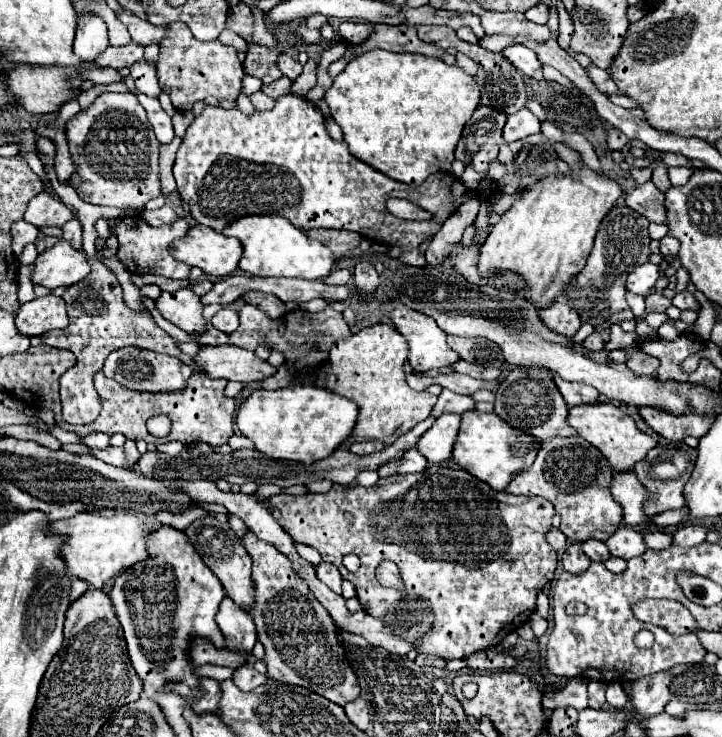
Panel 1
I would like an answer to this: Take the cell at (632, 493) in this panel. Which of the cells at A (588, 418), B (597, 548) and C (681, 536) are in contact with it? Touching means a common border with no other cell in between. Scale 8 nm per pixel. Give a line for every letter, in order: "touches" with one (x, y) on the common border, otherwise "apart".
A: touches (622, 471)
B: apart
C: apart

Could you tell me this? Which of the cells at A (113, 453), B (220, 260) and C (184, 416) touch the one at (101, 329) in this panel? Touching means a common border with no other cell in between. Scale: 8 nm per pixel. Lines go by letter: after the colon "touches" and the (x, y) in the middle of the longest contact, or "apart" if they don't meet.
A: apart
B: apart
C: touches (99, 399)

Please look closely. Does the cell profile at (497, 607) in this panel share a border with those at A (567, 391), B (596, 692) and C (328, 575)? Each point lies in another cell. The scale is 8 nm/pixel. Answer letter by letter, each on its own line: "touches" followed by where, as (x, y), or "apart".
A: apart
B: apart
C: touches (334, 566)

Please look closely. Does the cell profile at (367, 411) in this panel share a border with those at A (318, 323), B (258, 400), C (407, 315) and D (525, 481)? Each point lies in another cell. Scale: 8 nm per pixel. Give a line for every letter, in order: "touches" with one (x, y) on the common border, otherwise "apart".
A: touches (332, 345)
B: touches (350, 400)
C: touches (403, 337)
D: apart

